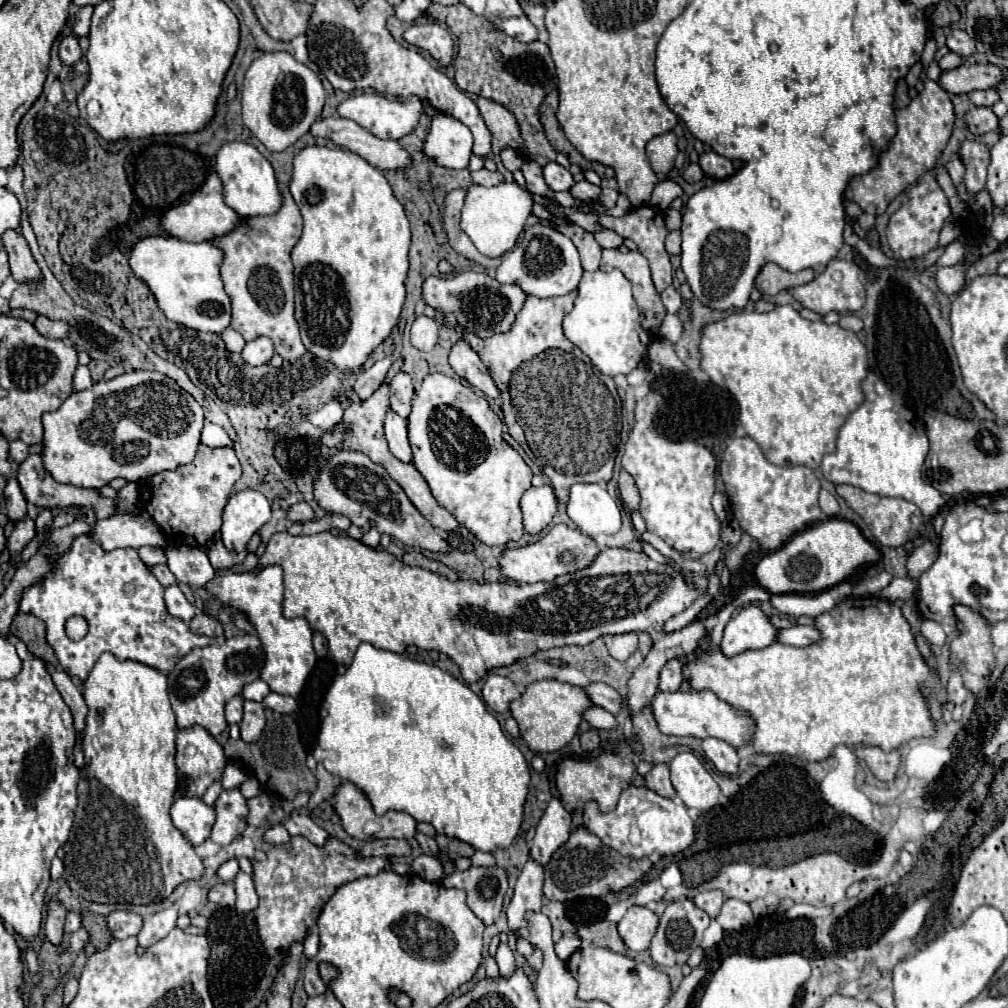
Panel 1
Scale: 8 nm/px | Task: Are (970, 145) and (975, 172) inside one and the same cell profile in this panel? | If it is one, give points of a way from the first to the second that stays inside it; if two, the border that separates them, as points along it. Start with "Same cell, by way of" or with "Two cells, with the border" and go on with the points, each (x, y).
Same cell, by way of (967, 152)

